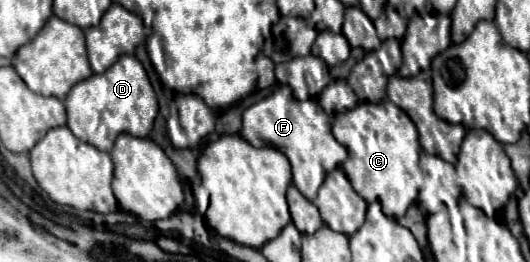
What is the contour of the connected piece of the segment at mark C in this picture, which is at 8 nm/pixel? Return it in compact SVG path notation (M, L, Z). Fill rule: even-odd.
M389 98L377 104L371 102L369 106L361 102L353 110L337 114L333 120L333 136L349 152L349 158L343 164L343 172L347 174L347 178L351 178L355 192L365 202L379 200L383 212L389 218L401 218L407 212L407 208L417 202L417 194L419 194L417 184L421 184L421 176L419 176L421 144L415 138L417 128L403 110L391 104ZM379 122L383 122L385 128Z

